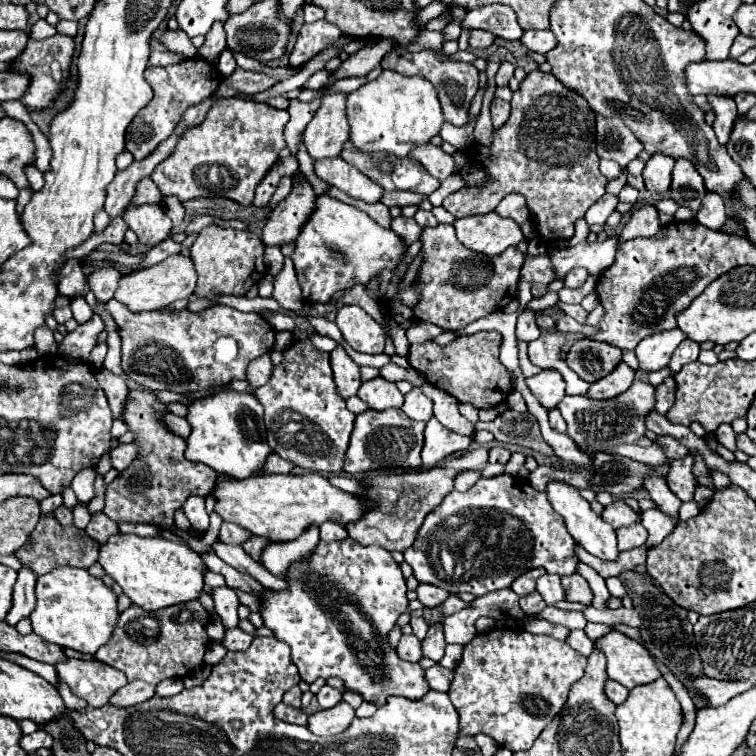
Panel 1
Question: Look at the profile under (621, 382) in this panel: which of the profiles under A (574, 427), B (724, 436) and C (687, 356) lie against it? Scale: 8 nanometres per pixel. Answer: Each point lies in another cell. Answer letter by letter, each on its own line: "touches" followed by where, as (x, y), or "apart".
A: touches (613, 396)
B: apart
C: apart

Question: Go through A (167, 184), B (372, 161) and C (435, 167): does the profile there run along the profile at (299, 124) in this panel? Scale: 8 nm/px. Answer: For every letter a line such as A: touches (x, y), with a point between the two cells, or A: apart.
A: touches (284, 127)
B: apart
C: apart

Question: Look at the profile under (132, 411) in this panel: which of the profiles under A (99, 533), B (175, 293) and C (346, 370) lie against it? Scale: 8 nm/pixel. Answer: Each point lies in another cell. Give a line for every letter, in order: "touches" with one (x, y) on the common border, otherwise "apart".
A: touches (110, 518)
B: apart
C: apart

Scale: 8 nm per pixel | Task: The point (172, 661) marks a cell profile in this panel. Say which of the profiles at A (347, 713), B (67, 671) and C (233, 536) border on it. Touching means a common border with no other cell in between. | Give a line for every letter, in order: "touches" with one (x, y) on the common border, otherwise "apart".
A: apart
B: touches (113, 666)
C: apart

